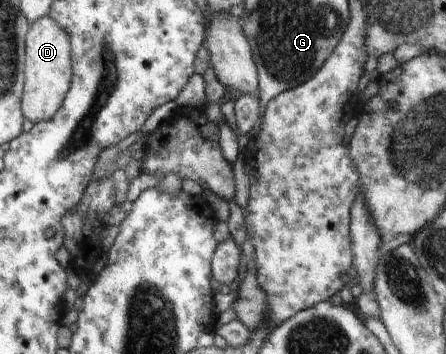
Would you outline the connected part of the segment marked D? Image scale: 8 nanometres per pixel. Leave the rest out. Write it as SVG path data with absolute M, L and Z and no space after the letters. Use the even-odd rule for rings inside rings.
M49 16L30 24L25 38L24 88L21 109L24 119L34 124L52 119L64 102L71 87L69 35Z

